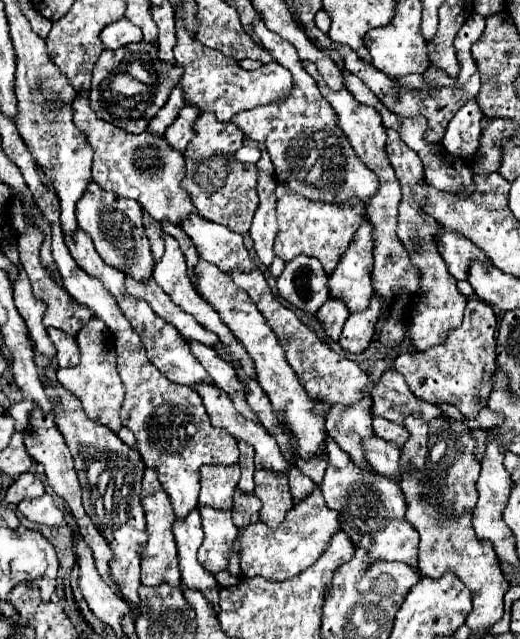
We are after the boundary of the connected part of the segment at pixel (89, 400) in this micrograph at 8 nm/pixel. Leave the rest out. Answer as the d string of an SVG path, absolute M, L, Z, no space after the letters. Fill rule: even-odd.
M92 317L84 325L84 329L80 329L76 341L78 341L80 353L82 353L80 363L76 367L58 369L58 381L66 391L70 391L74 397L80 399L84 413L92 421L106 425L110 431L118 433L124 427L120 421L120 409L122 409L122 401L124 401L124 383L120 381L118 373L116 373L116 351L112 345L112 335L100 319Z

